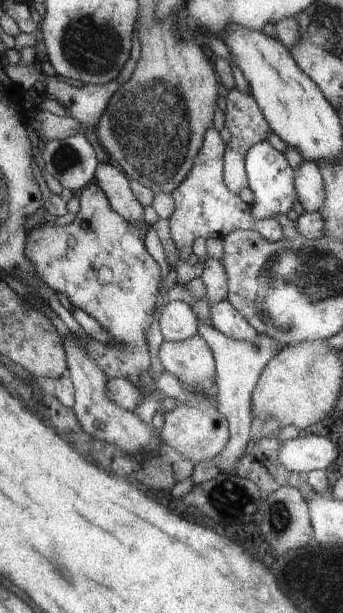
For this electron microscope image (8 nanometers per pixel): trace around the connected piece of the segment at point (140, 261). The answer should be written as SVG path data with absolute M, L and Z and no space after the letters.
M93 183L88 186L83 191L80 199L81 210L76 214L77 217L71 224L60 226L44 221L42 224L38 225L36 229L33 229L29 235L28 251L26 251L26 253L28 253L28 257L32 259L32 263L36 265L39 277L47 285L53 288L56 292L66 293L76 308L84 309L84 311L93 315L96 318L96 321L99 321L100 325L102 325L102 327L104 327L104 329L112 335L112 339L114 339L114 343L112 343L112 345L96 341L92 341L90 344L94 363L97 363L98 367L104 370L104 375L106 375L108 379L124 377L124 379L128 379L128 381L136 383L140 380L140 375L144 373L144 371L150 369L148 341L144 341L144 337L147 337L148 331L146 331L146 329L148 329L148 325L152 323L152 313L154 313L154 309L156 309L156 305L154 305L154 303L156 303L156 295L158 295L158 287L160 287L160 267L158 267L158 263L152 259L152 255L146 251L144 241L142 241L140 237L136 237L136 235L130 231L128 221L126 221L122 215L118 215L117 211L114 211L112 204L109 202L109 197L97 183Z

